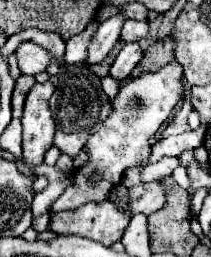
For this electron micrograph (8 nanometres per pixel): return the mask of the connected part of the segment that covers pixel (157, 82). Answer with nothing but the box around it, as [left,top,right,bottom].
[51,60,183,212]

